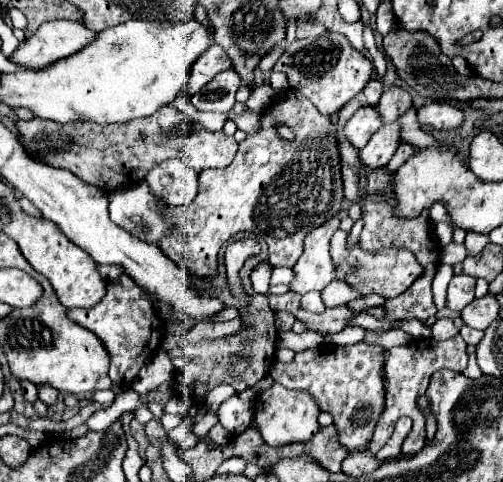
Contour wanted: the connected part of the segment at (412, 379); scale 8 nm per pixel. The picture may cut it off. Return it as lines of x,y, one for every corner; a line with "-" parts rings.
461,335
447,339
447,341
435,341
435,339
417,339
411,341
403,347
393,347
387,355
387,365
385,365
385,373
387,373
387,403
385,403
385,411
377,421
377,427
373,431
371,437
371,453
377,453
387,439
393,433
393,427
397,423
399,417
407,415
413,419
413,429
405,441
405,453
419,453
425,445
425,421
427,417
423,415
423,411
417,405
417,399
421,395
425,395
425,389
429,385
429,379
435,371
447,367
453,369
457,373
463,373
463,369
467,367
469,355
467,355
467,343
461,339

